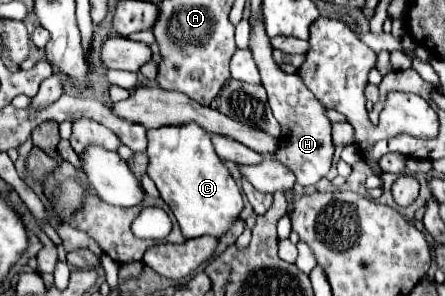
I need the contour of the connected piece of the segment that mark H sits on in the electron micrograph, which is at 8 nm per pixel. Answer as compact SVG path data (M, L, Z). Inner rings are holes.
M258 18L252 38L250 38L250 48L252 56L256 60L256 66L262 76L262 86L268 92L268 102L274 112L274 118L282 126L280 134L280 146L274 154L274 158L282 164L286 164L300 186L310 186L316 184L320 178L324 178L332 166L332 156L334 156L334 144L330 136L330 120L324 114L324 106L318 102L318 98L312 94L312 90L304 84L304 80L298 74L286 74L272 58L272 46L270 38L264 32L262 18Z

